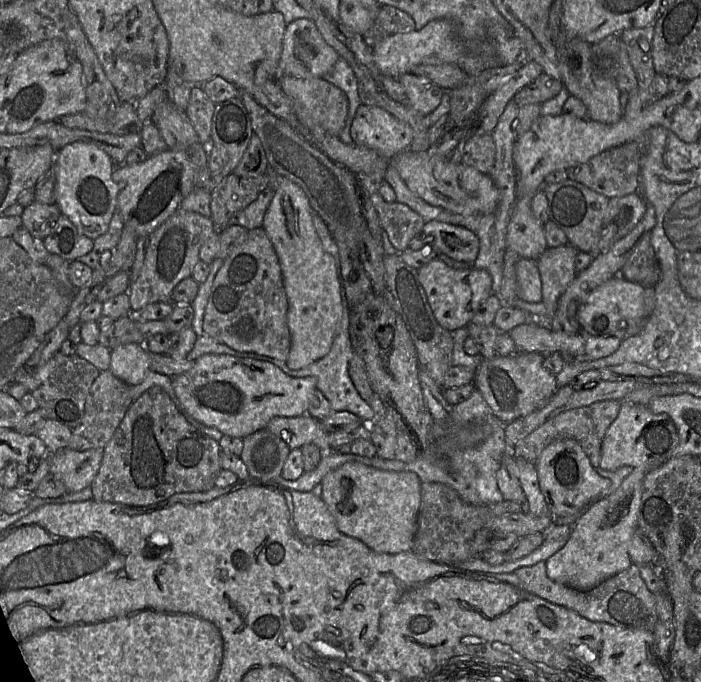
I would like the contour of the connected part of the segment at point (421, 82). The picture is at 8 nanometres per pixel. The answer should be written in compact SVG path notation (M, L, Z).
M406 73L398 78L407 95L407 105L428 115L440 104L444 89L426 77Z

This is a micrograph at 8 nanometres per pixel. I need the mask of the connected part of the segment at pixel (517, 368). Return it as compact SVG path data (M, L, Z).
M515 352L507 356L495 355L479 362L474 377L474 386L479 390L493 415L503 424L526 416L544 404L557 390L555 376L543 366L544 355L538 352Z

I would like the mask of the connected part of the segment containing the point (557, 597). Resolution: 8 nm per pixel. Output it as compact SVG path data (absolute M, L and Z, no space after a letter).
M546 563L521 567L514 571L523 589L553 604L577 612L582 617L596 622L605 622L626 629L654 630L657 622L656 600L636 564L603 581L590 591L579 591L551 580L547 575Z

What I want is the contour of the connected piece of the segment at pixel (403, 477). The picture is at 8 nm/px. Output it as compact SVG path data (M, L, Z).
M346 462L329 471L322 479L321 498L334 516L338 529L356 538L377 553L398 554L412 551L418 526L418 513L421 503L421 481L410 471L387 471L359 462Z

